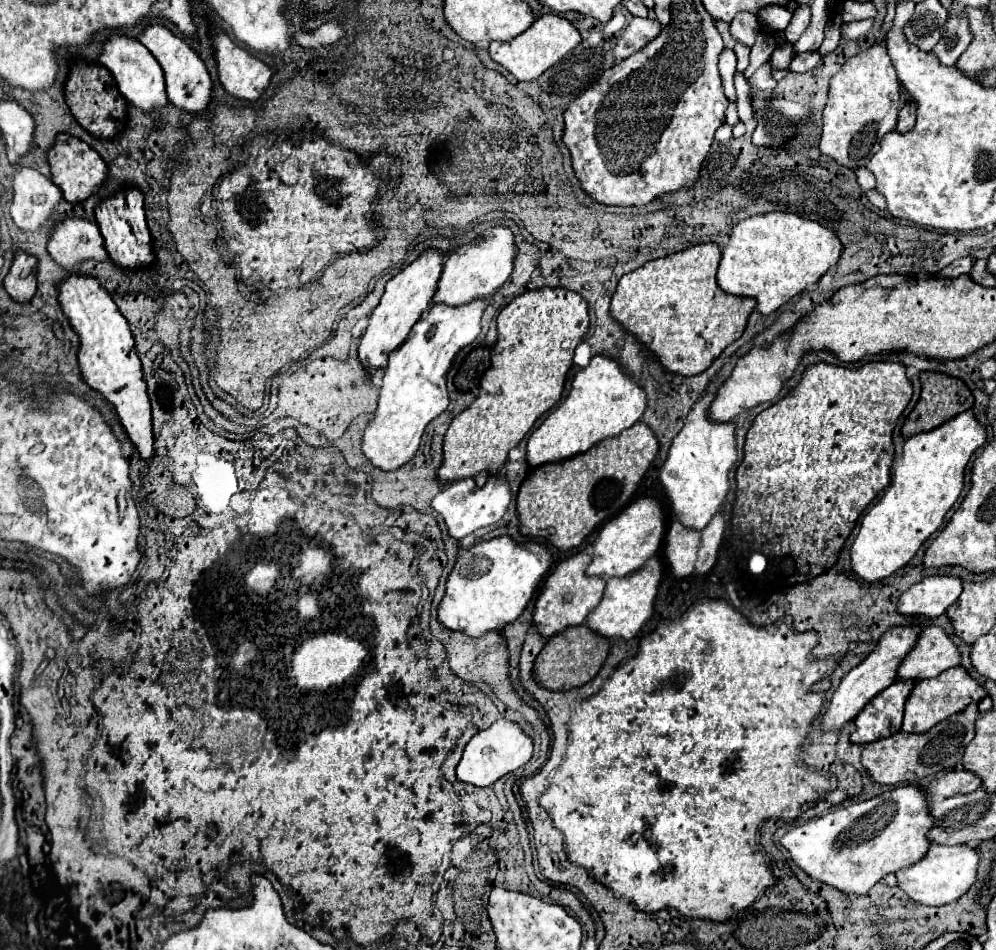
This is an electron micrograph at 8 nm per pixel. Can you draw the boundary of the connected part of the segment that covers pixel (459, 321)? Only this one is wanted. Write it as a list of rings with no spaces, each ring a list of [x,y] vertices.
[[[490,297],[474,299],[472,303],[464,303],[464,307],[434,303],[428,315],[412,327],[406,343],[390,353],[386,375],[380,387],[378,409],[364,431],[362,443],[362,453],[374,467],[392,471],[416,455],[426,425],[448,407],[446,373],[452,365],[452,359],[460,349],[470,345],[480,335],[480,319],[488,303]]]

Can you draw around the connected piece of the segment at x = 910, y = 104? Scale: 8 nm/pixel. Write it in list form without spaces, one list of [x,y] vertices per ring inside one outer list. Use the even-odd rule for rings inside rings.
[[[906,101],[898,113],[898,125],[896,131],[910,131],[916,121],[916,105],[914,101]]]

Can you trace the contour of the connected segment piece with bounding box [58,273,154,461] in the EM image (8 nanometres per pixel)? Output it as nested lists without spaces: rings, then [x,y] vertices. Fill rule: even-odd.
[[[72,273],[60,285],[60,305],[70,319],[70,325],[80,337],[80,351],[78,363],[84,375],[84,381],[102,393],[118,413],[120,423],[124,425],[126,433],[130,435],[132,443],[136,445],[142,459],[150,459],[152,449],[152,417],[150,417],[150,401],[146,393],[146,383],[142,379],[140,359],[134,349],[134,339],[128,329],[126,319],[120,315],[118,307],[114,305],[108,291],[100,287],[100,283],[92,277],[82,277]]]

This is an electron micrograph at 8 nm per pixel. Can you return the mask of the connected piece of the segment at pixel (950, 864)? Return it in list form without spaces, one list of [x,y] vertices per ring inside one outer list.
[[[932,845],[926,857],[920,863],[914,863],[912,867],[904,867],[904,871],[898,871],[898,887],[916,903],[922,905],[950,905],[958,901],[976,881],[980,863],[980,851],[970,845]]]

